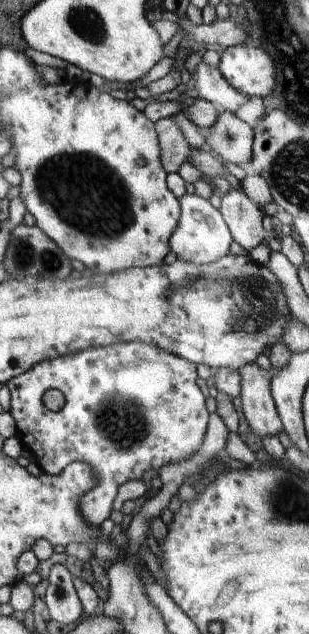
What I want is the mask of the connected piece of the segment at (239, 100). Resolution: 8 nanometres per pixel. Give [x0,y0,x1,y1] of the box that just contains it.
[195,61,249,116]

